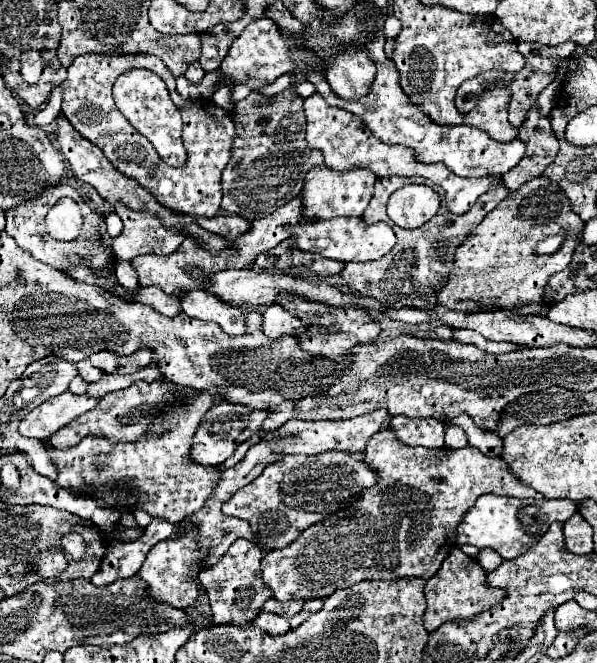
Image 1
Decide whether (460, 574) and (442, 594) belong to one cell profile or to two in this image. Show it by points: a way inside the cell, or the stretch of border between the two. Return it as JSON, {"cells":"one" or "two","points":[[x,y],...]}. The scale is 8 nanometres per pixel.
{"cells":"one","points":[[463,595]]}

